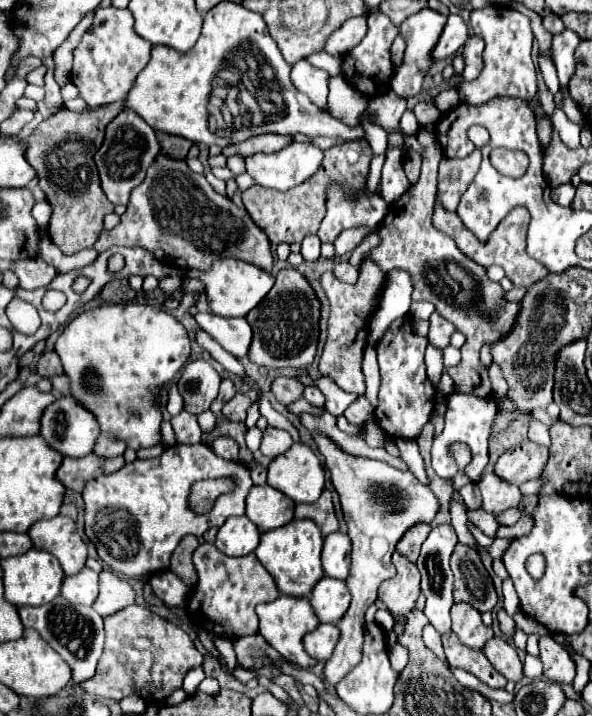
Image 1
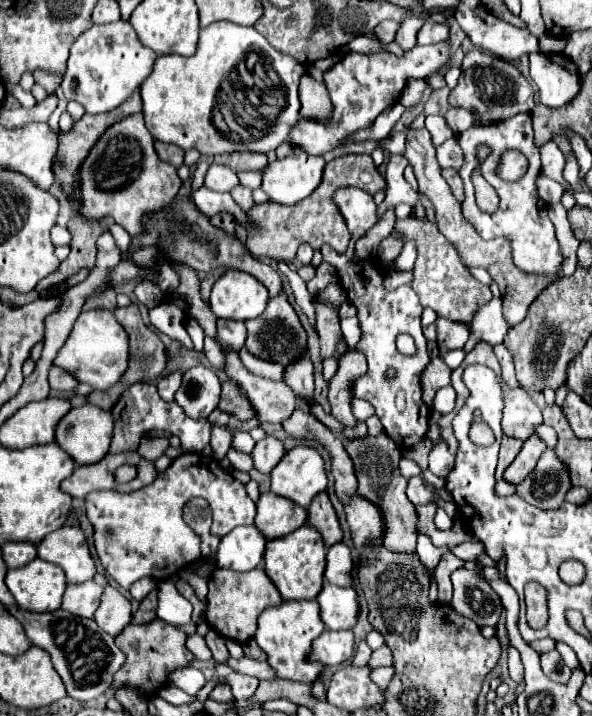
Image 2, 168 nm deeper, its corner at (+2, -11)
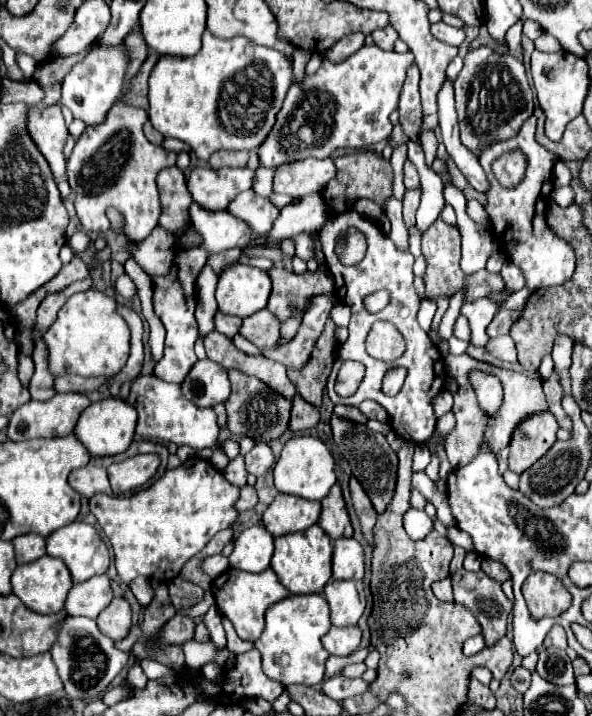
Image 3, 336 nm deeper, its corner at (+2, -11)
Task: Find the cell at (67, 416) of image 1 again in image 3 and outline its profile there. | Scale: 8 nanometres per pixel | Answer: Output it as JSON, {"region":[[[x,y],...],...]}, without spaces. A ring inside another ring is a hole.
{"region":[[[107,398],[107,400],[93,402],[91,406],[87,406],[81,412],[81,416],[73,428],[73,434],[87,448],[87,452],[91,456],[113,456],[113,454],[125,452],[125,448],[131,444],[135,424],[137,424],[137,412],[131,404],[127,404],[123,400]]]}

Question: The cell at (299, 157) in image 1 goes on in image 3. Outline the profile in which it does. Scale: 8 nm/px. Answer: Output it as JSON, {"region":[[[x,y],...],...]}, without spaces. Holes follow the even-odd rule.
{"region":[[[305,158],[289,164],[281,164],[273,178],[273,192],[287,194],[291,198],[303,198],[313,192],[321,192],[325,184],[335,176],[331,158],[317,160]]]}

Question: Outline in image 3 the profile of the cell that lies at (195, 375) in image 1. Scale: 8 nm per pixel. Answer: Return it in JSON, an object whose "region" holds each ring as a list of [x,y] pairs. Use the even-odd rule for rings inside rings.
{"region":[[[205,358],[191,368],[185,382],[181,384],[181,392],[199,408],[209,408],[225,402],[229,398],[231,388],[227,372],[219,364]]]}

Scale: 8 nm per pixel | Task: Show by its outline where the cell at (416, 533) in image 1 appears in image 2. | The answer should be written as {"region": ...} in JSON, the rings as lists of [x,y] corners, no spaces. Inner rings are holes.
{"region":[[[365,436],[361,440],[345,440],[345,450],[353,460],[355,466],[355,476],[359,480],[359,494],[365,496],[371,504],[377,504],[381,508],[381,518],[385,520],[385,536],[383,536],[383,546],[393,552],[413,552],[417,544],[417,512],[415,506],[407,500],[405,488],[407,480],[399,472],[399,460],[401,452],[389,436]]]}

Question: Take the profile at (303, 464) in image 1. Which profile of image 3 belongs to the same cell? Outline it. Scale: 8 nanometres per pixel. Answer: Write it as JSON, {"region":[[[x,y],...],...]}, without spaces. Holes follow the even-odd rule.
{"region":[[[293,436],[283,446],[283,452],[273,468],[275,488],[283,494],[293,494],[305,500],[321,500],[335,484],[335,462],[327,446],[313,436]]]}

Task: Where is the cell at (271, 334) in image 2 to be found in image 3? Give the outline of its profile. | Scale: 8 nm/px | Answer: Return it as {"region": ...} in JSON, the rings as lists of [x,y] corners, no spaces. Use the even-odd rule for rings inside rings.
{"region":[[[263,308],[261,312],[255,312],[243,320],[239,334],[257,348],[277,348],[281,340],[281,322],[267,308]]]}

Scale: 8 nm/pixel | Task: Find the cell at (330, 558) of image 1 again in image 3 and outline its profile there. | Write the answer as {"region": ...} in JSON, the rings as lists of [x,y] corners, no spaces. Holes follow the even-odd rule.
{"region":[[[339,538],[333,546],[333,578],[361,580],[363,578],[363,548],[355,538]]]}

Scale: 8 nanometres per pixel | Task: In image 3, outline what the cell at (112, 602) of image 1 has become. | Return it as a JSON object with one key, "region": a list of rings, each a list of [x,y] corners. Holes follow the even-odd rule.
{"region":[[[113,598],[111,604],[97,616],[97,626],[113,642],[119,642],[127,636],[131,628],[131,606],[125,598]]]}

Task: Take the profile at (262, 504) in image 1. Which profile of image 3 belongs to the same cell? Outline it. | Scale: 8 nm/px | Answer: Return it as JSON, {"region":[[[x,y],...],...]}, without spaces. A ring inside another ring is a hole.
{"region":[[[277,494],[269,508],[263,512],[263,526],[277,538],[291,532],[301,532],[313,526],[319,518],[319,502],[301,500],[299,496]]]}

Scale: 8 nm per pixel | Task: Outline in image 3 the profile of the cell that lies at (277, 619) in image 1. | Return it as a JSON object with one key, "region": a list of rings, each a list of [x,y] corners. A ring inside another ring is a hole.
{"region":[[[291,594],[285,600],[271,604],[265,614],[263,634],[255,640],[255,648],[263,656],[263,672],[269,678],[281,682],[283,686],[303,684],[303,682],[293,682],[289,678],[311,680],[311,682],[305,682],[307,686],[319,684],[323,680],[325,660],[329,656],[321,646],[321,636],[327,634],[329,628],[331,628],[329,606],[325,604],[325,598],[321,594],[307,594],[307,596]]]}

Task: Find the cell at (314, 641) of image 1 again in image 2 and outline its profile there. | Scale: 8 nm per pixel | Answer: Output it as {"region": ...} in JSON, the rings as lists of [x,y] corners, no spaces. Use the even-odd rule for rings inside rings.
{"region":[[[325,630],[315,642],[313,642],[313,660],[319,660],[325,666],[337,666],[347,660],[351,660],[355,648],[355,638],[351,630]]]}

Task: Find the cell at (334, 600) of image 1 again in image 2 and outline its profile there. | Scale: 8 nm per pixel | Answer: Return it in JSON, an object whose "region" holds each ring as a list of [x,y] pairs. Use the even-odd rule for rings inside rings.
{"region":[[[325,582],[317,602],[321,606],[321,618],[329,630],[351,630],[357,624],[359,602],[355,588],[341,588]]]}

